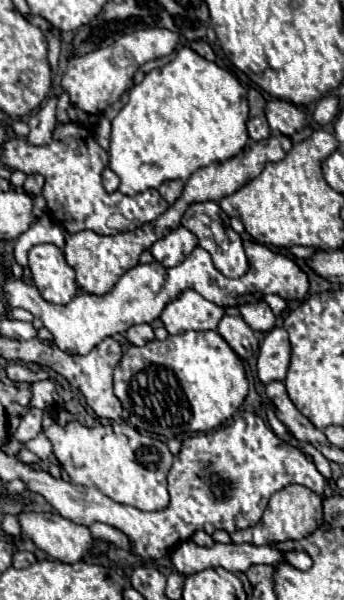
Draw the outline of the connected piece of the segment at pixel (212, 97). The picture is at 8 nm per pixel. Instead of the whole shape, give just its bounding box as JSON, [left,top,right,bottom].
[109,46,247,196]

